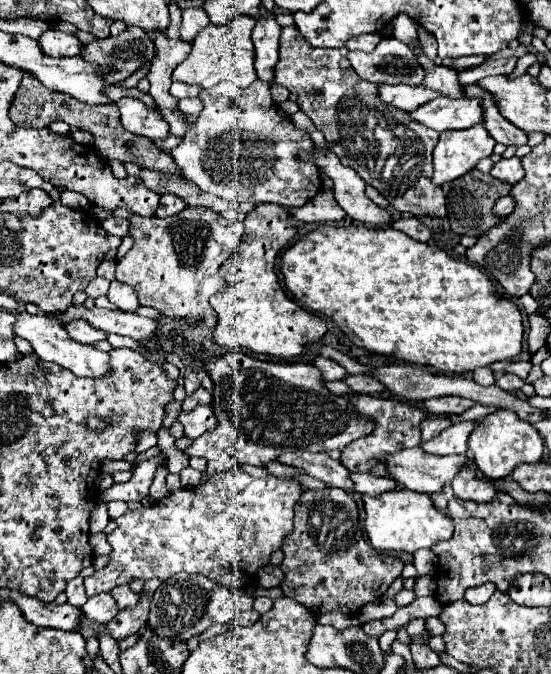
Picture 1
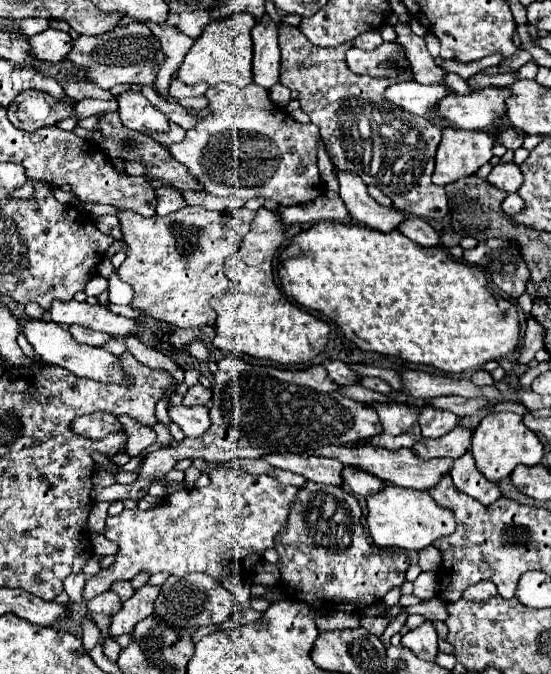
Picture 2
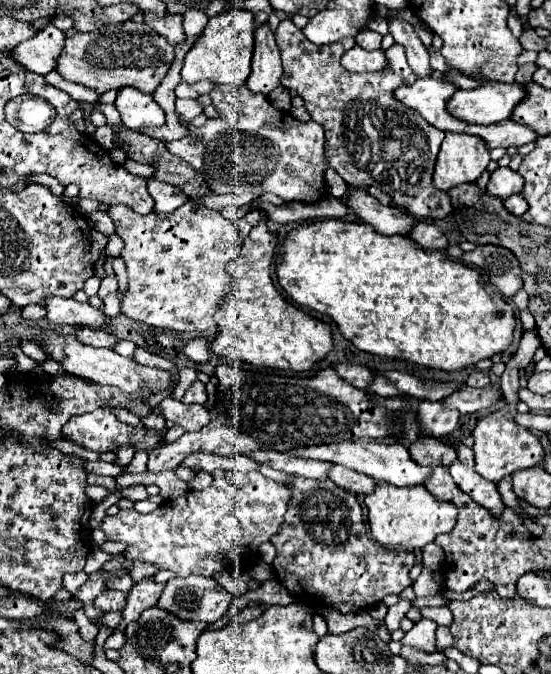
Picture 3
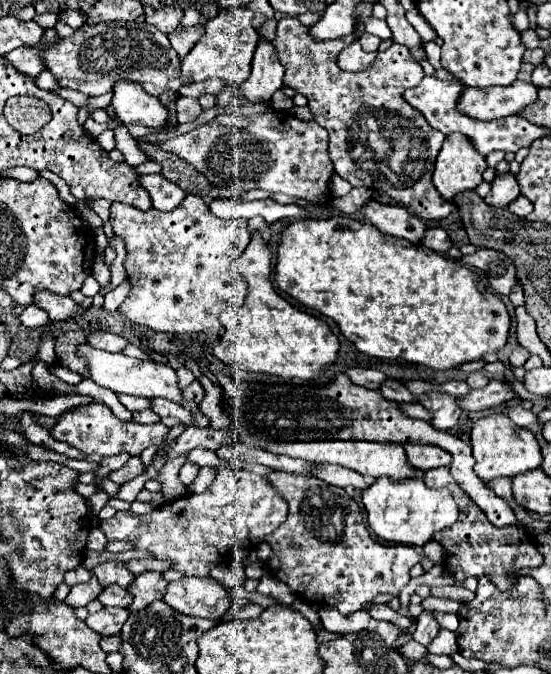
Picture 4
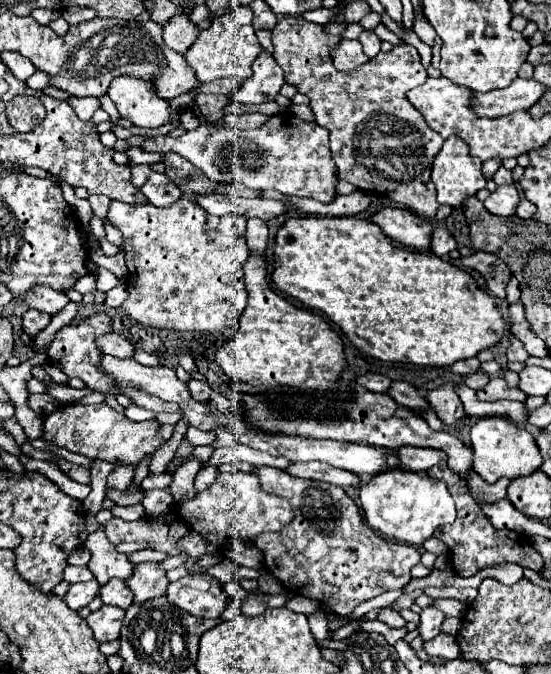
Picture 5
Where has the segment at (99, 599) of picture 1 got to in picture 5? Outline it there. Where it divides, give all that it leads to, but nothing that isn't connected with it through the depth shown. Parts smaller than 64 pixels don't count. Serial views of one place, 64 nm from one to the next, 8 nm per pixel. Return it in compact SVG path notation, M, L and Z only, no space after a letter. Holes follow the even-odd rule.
M110 580L108 584L104 584L100 588L100 598L104 604L110 604L110 606L118 606L118 608L128 608L134 600L132 592L128 590L128 586L122 582L122 580Z

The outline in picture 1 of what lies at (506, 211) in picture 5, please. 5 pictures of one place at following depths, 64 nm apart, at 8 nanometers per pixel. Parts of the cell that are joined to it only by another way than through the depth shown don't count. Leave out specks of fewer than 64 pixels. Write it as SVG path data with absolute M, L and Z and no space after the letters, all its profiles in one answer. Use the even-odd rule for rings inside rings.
M512 156L512 158L508 158L508 160L502 158L500 162L496 162L494 168L490 170L490 174L492 174L494 178L506 180L506 182L510 182L510 184L516 184L516 182L524 176L524 168L522 168L522 164L520 164L520 158L518 158L518 156Z

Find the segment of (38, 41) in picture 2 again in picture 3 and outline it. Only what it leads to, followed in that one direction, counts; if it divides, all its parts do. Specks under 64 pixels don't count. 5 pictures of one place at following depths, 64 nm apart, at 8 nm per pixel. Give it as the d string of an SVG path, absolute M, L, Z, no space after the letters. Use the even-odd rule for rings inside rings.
M48 24L44 30L40 30L40 34L18 44L16 52L12 52L12 58L26 70L46 76L56 68L56 60L64 50L64 40L66 34Z

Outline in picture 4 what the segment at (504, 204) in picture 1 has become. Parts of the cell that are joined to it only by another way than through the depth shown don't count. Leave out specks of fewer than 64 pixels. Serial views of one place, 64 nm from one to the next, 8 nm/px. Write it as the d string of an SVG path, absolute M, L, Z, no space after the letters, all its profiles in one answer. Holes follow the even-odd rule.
M518 196L516 200L512 200L512 204L508 204L508 210L512 212L512 214L516 214L516 216L528 216L530 212L532 212L532 204L530 204L530 200L526 200L524 196Z

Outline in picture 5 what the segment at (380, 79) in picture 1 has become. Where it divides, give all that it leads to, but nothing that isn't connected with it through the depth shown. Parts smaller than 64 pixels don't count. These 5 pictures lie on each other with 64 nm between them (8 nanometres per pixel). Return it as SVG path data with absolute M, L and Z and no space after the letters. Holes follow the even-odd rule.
M344 40L334 52L332 52L332 58L334 58L334 66L338 70L352 70L352 68L360 68L362 64L366 64L370 58L364 56L362 52L362 46L358 44L358 40Z

